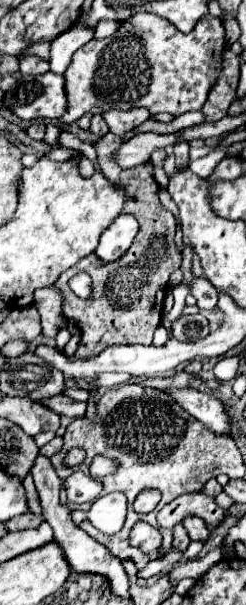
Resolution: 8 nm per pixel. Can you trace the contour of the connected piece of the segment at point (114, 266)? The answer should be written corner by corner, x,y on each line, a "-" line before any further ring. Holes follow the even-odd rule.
107,133
93,143
99,159
99,167
109,181
115,181
125,187
127,201
125,213
135,213
141,229
135,237
133,245
125,255
115,263
99,263
99,257
93,253
81,259
75,267
63,271
55,281
55,289
63,295
63,315
67,319
75,319
81,331
81,343
77,349
77,357
93,357
111,345
151,345
155,329
161,325
163,299
167,293
167,281
175,269
181,265
181,253
175,243
175,217
167,211
159,201
159,185
153,177
153,163
141,163
133,169
121,169
115,161
115,151
123,145
123,137
115,133
-
85,271
93,279
93,291
89,299
79,299
67,287
71,275

